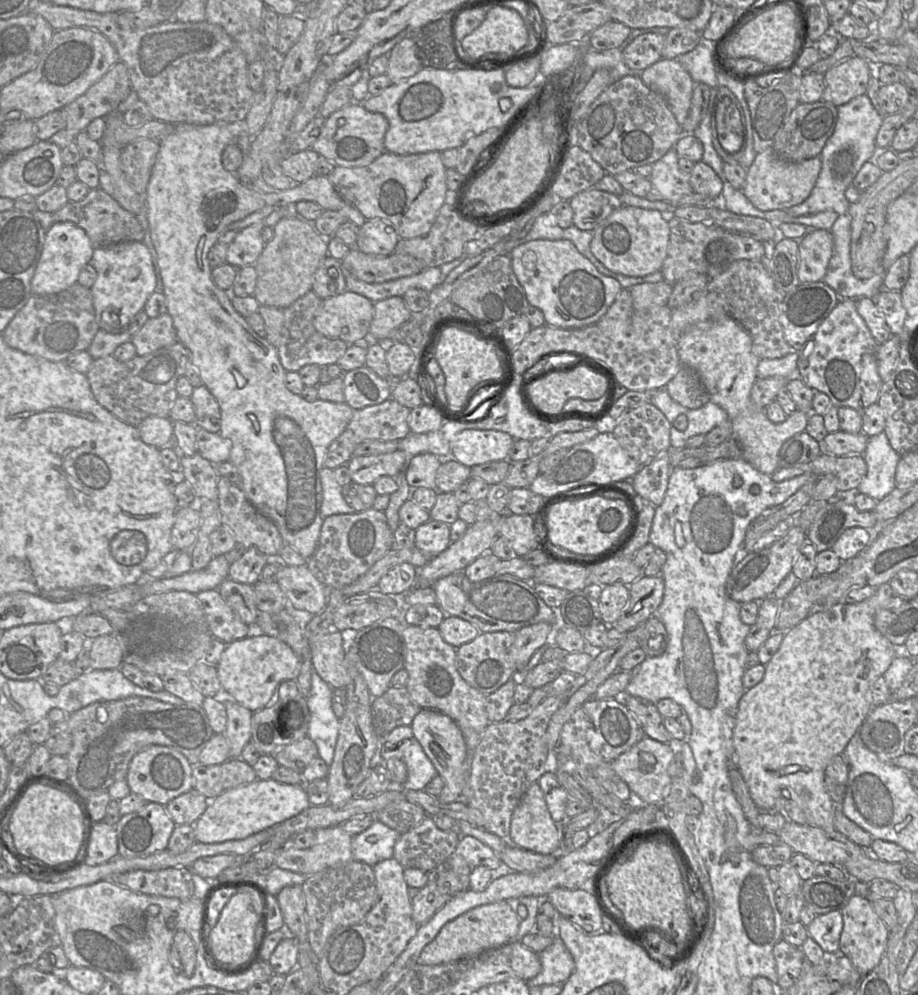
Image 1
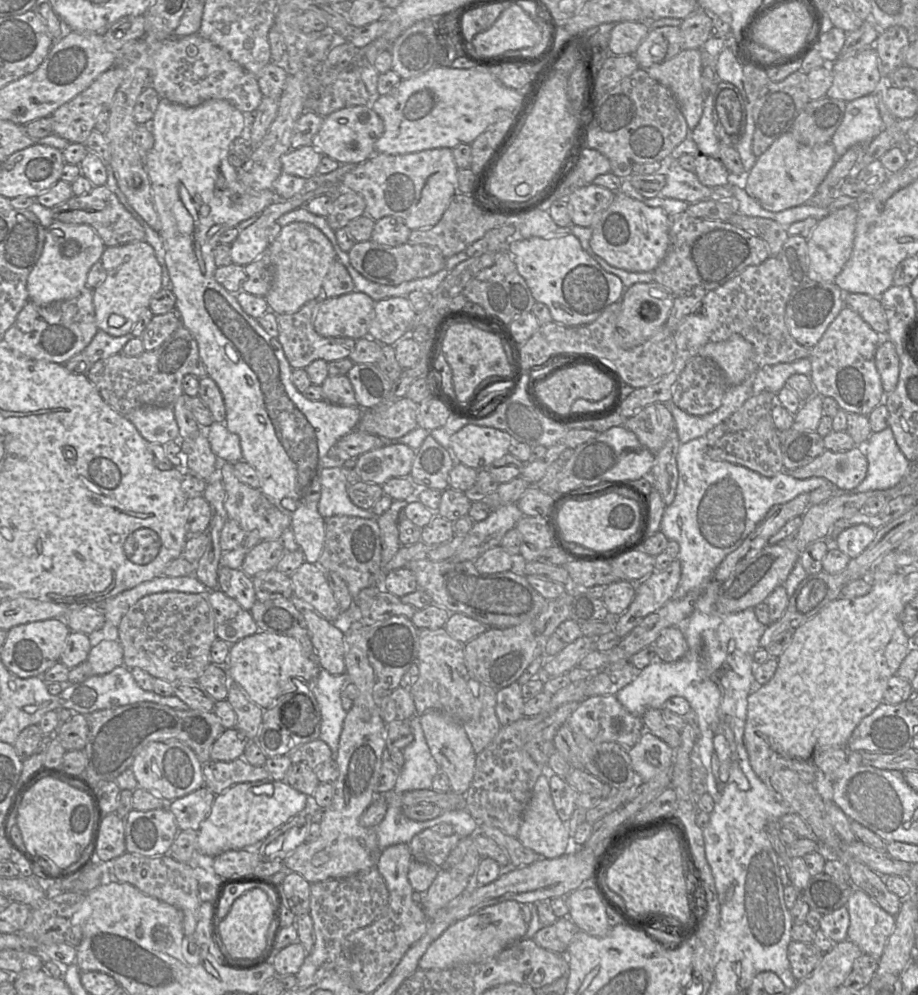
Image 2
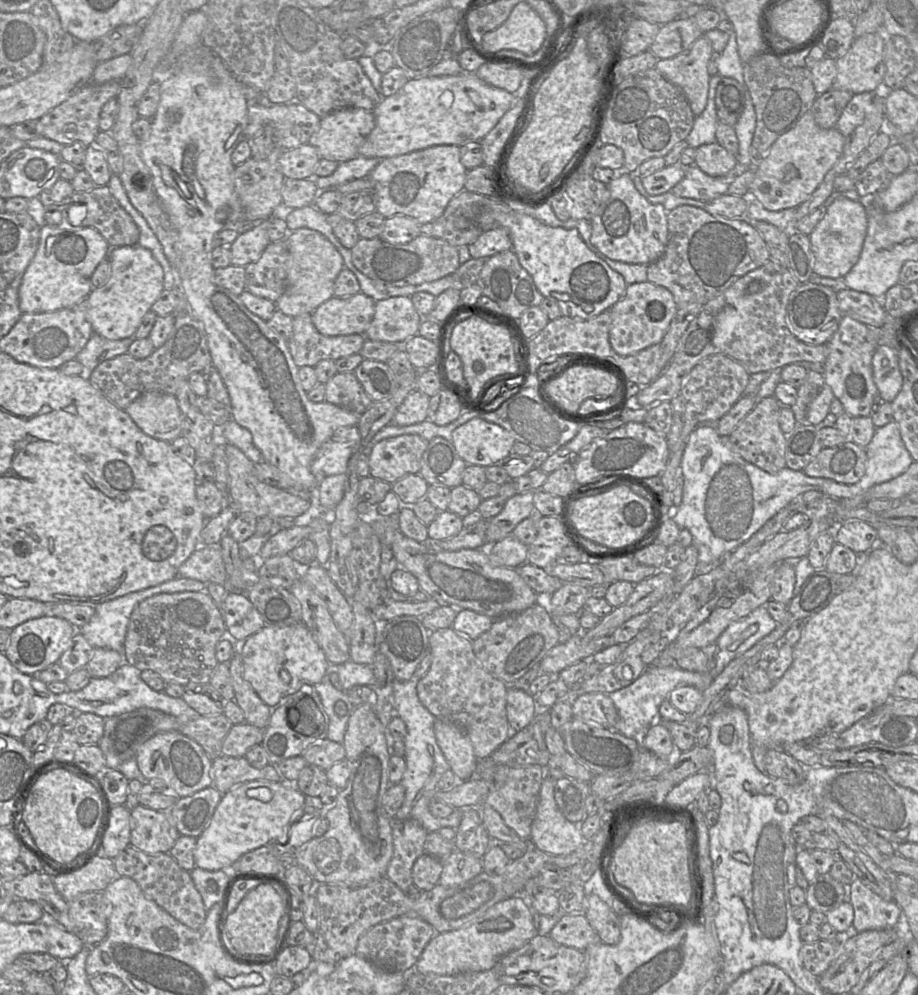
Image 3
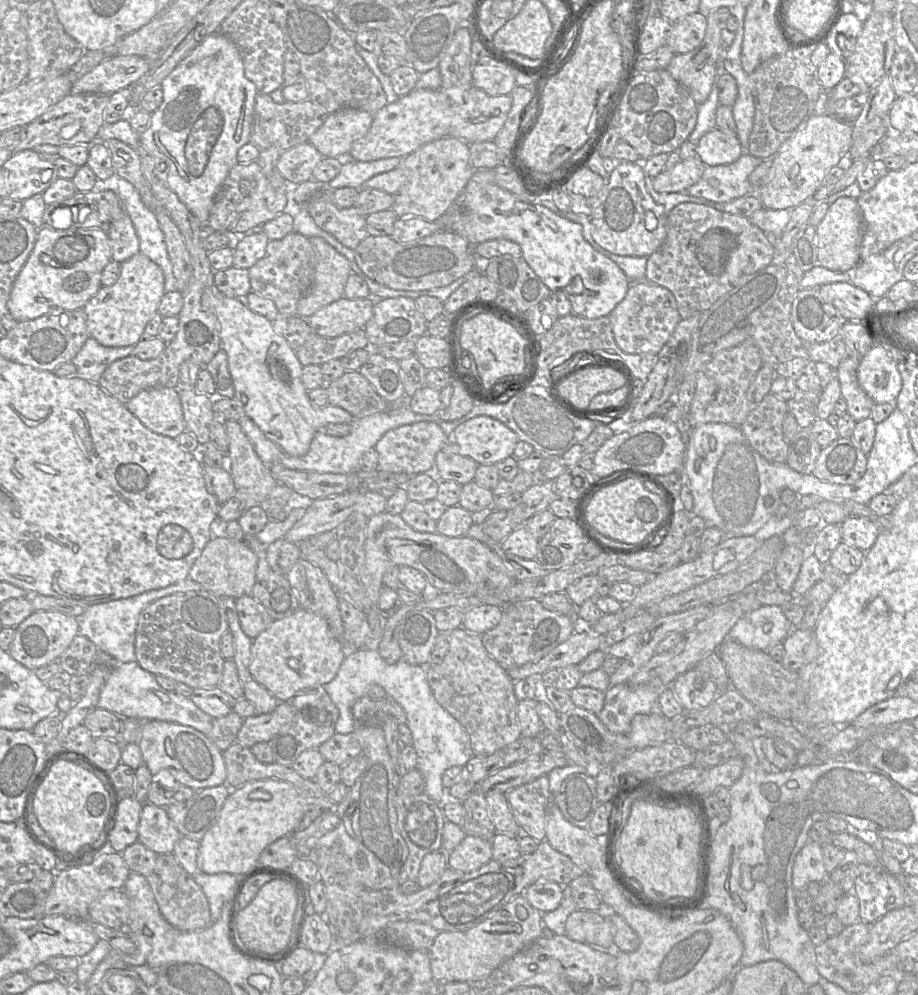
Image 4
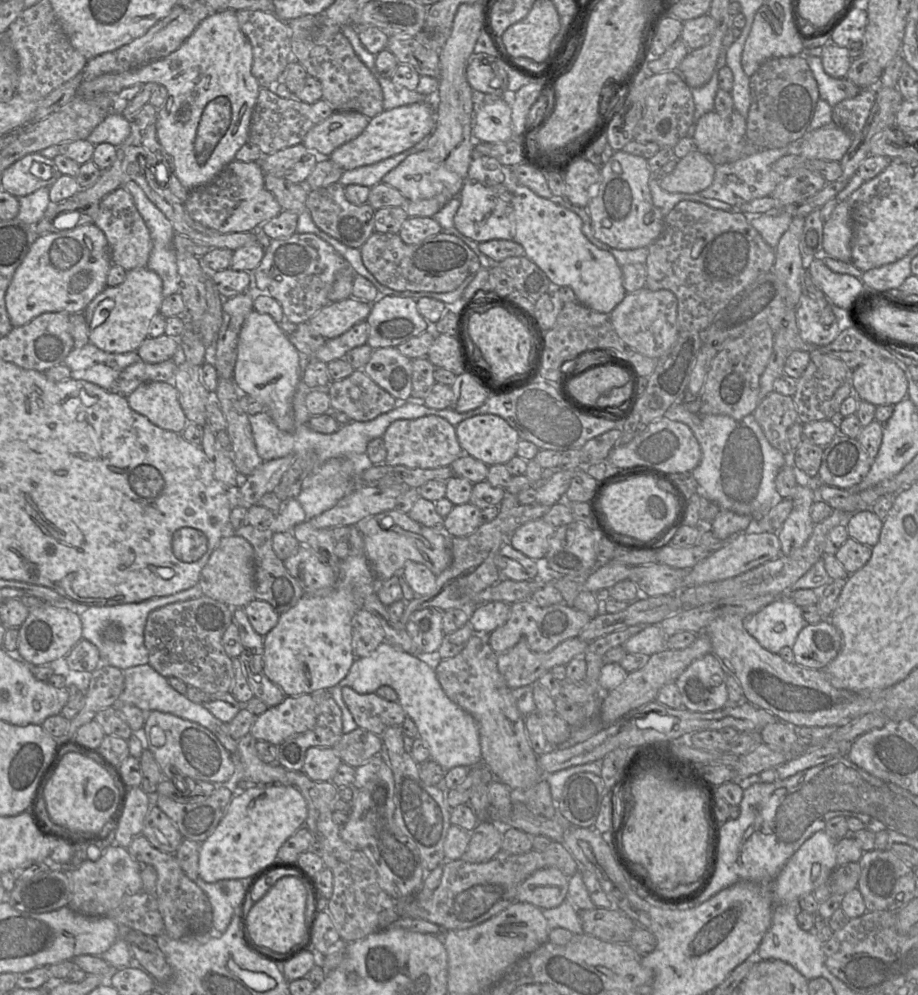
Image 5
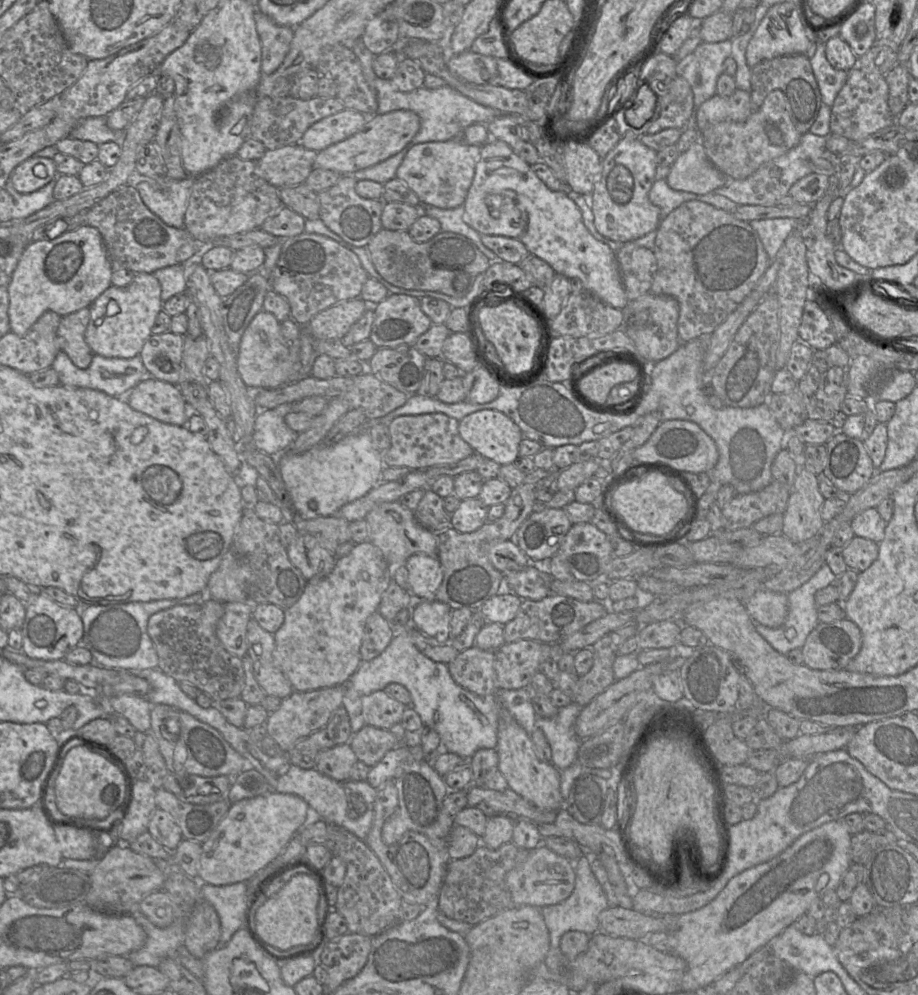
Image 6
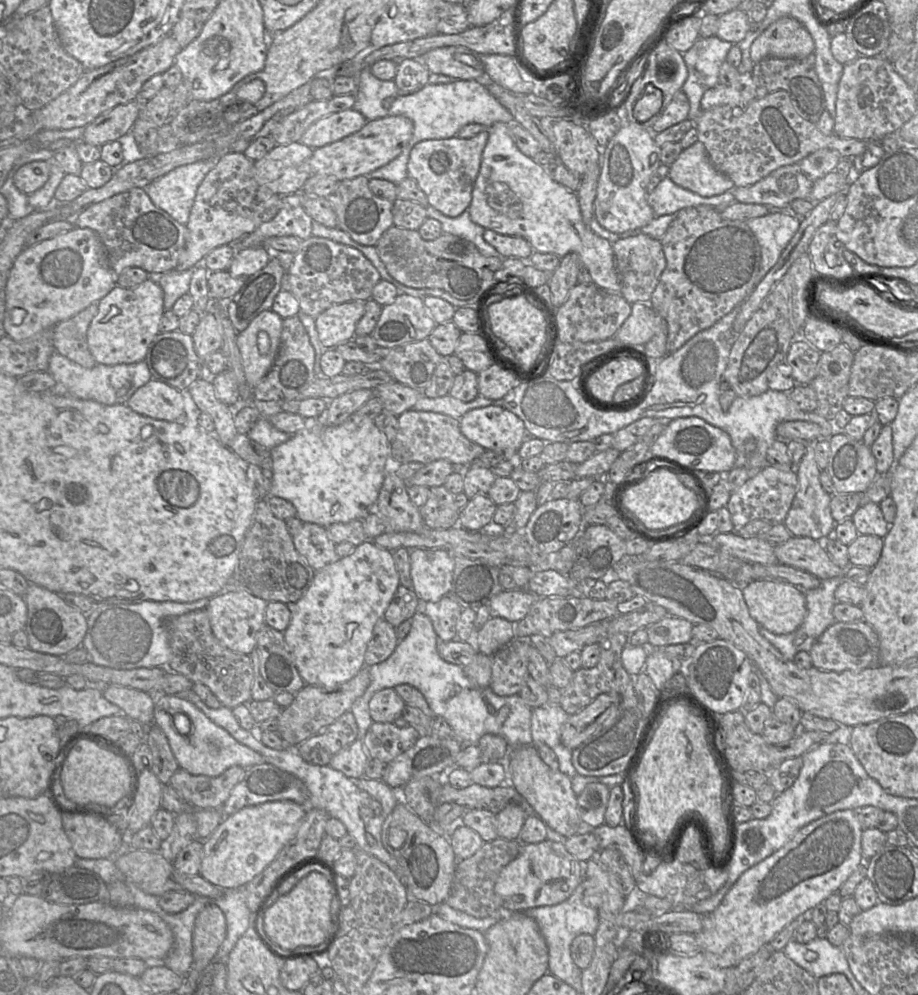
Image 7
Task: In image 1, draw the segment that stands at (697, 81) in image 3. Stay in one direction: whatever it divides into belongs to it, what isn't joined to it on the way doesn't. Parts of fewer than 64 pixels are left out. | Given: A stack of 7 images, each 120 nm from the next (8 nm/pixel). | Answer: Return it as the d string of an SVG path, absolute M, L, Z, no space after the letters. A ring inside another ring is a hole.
M662 58L641 72L649 88L662 94L679 124L686 120L695 82L678 59Z

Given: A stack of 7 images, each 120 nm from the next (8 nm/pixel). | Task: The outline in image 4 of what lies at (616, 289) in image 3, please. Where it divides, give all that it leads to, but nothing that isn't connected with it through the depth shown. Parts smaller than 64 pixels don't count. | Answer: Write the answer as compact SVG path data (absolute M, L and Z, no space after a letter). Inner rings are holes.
M493 169L474 170L461 194L461 208L451 231L463 237L469 245L496 239L506 239L518 244L521 256L543 284L550 292L563 291L571 303L572 313L580 317L594 319L608 316L624 299L631 284L617 264L595 251L584 239L580 224L555 214L542 205L521 201L518 195L497 185Z

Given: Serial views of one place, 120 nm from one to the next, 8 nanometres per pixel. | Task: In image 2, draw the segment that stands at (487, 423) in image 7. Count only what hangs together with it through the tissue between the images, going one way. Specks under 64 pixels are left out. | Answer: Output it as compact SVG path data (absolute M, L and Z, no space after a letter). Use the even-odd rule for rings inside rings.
M470 424L452 435L450 450L457 463L479 470L508 454L513 440L505 431Z

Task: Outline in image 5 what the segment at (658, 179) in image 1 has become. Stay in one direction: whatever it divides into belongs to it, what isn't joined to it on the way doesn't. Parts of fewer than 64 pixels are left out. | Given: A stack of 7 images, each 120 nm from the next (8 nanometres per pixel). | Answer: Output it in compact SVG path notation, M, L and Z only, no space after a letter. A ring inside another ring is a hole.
M787 146L775 149L764 149L732 163L715 165L715 175L712 184L698 194L705 198L725 202L735 209L754 199L770 196L776 186L786 178L777 174L772 169L772 165L787 154Z

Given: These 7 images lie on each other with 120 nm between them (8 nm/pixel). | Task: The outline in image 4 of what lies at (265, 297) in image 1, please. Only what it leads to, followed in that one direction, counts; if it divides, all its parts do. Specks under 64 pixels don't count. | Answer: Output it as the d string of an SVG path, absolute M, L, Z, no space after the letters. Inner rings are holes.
M309 239L316 254L316 268L309 292L297 304L297 315L304 319L344 297L345 284L352 273L348 260L324 239Z

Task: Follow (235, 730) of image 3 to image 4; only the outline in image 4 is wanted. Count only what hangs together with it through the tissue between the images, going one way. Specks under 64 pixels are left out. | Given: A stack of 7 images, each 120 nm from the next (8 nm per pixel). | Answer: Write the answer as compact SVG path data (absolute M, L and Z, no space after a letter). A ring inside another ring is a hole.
M288 701L280 702L274 710L266 714L254 715L244 719L234 743L251 748L260 742L268 743L294 716Z

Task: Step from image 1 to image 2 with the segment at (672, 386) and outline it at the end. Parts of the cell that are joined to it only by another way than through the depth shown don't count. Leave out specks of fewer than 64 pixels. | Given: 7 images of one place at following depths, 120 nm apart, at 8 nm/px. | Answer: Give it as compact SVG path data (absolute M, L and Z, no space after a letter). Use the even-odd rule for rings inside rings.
M697 355L686 363L677 378L671 400L686 413L702 416L721 406L729 386L714 361Z

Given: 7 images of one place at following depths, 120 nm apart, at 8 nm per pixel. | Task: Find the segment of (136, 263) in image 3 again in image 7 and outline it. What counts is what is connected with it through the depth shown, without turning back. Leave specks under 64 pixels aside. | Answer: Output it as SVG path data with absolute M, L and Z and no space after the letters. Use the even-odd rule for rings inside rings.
M154 277L127 289L116 285L98 302L98 312L87 331L90 353L97 363L116 365L140 362L148 347L160 333L159 325L164 313L164 292Z

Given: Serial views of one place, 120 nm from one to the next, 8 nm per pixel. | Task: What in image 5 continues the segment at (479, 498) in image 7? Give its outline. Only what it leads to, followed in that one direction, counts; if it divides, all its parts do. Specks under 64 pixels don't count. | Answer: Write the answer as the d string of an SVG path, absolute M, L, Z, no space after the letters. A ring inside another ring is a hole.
M469 503L454 505L444 518L444 533L449 537L465 537L481 525L481 509Z

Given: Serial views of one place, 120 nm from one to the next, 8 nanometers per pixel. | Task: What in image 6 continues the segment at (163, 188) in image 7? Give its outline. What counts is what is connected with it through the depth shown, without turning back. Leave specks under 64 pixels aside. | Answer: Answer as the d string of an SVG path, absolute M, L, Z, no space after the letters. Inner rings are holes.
M135 170L135 179L128 185L135 187L144 204L164 223L183 228L195 177L177 180L168 176L152 180Z

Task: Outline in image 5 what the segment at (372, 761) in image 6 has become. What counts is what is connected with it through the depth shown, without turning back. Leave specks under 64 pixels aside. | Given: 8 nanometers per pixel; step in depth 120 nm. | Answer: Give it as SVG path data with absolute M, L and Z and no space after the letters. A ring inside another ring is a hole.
M358 727L343 734L332 748L343 763L356 768L380 753L383 742L381 736Z

